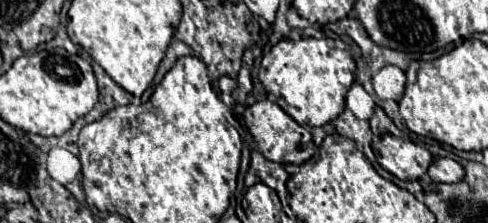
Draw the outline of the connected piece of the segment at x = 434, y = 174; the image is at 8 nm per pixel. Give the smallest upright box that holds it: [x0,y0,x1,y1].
[427,158,465,184]

